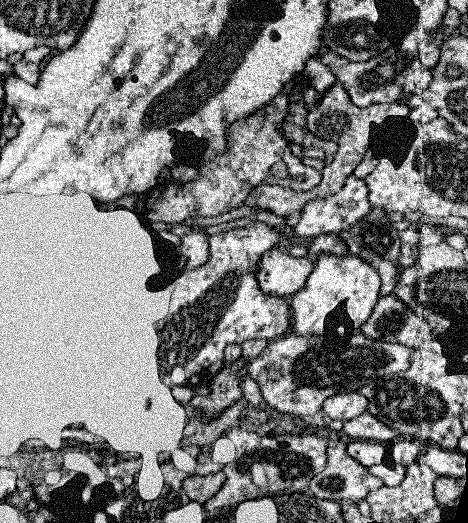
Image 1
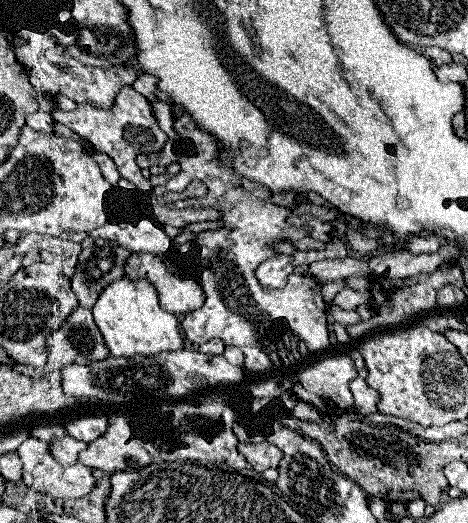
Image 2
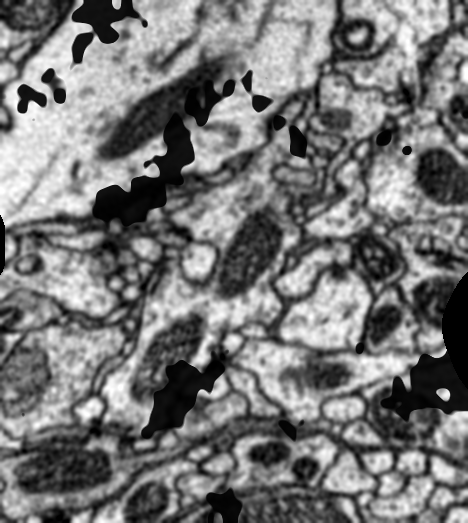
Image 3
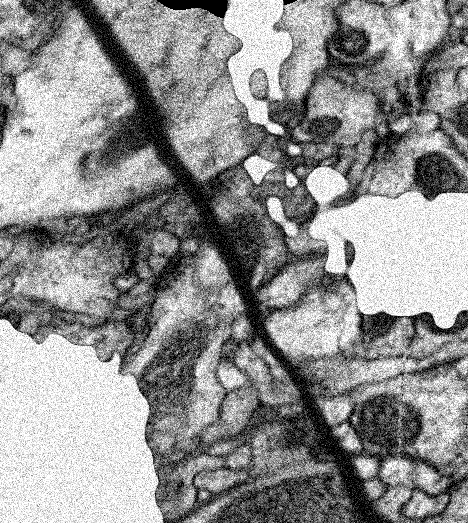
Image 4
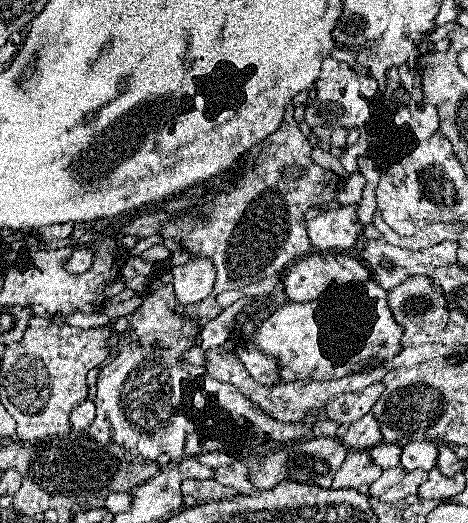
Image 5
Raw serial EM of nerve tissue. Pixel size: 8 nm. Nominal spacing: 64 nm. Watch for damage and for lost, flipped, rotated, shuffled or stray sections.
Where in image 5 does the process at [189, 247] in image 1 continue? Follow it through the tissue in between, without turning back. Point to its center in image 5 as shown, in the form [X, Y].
[193, 281]

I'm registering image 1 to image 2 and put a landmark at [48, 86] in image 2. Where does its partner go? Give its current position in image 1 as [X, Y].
[411, 84]

